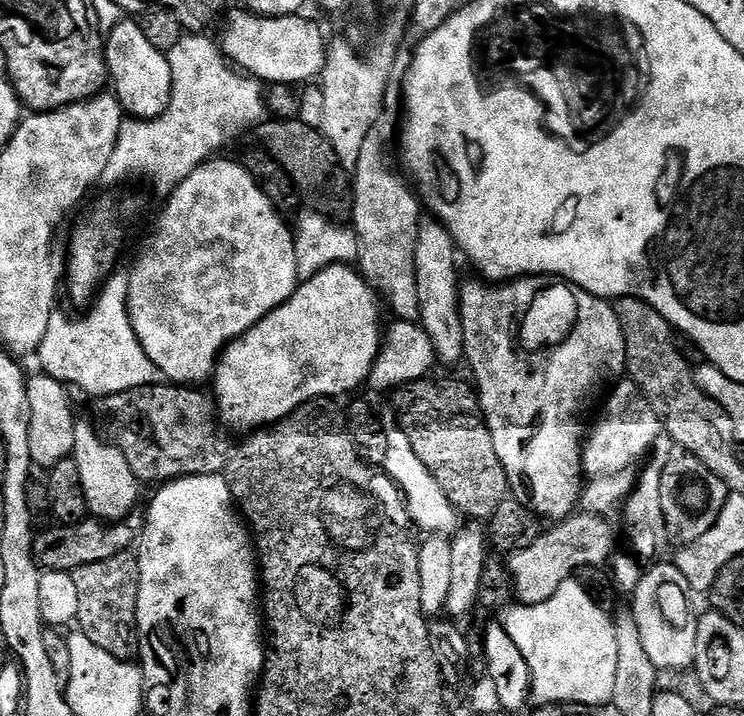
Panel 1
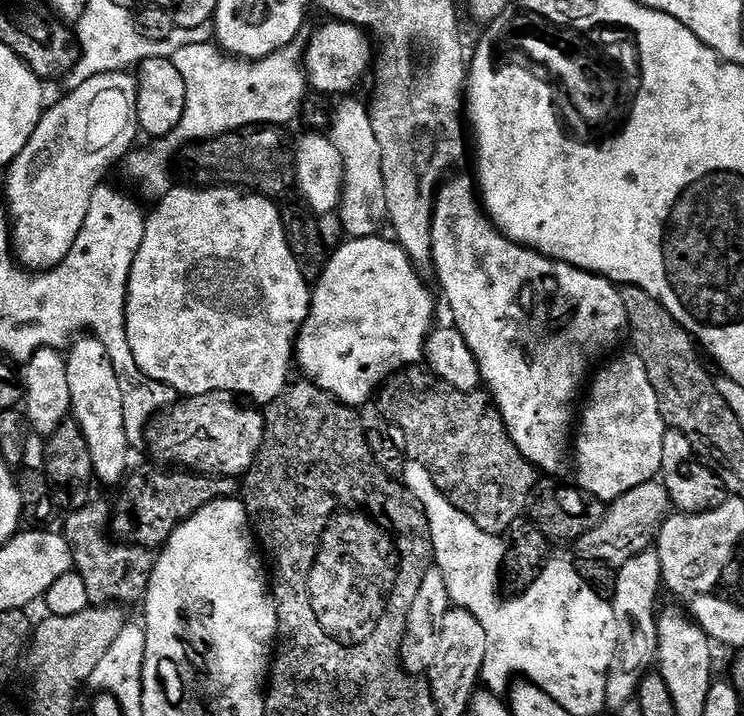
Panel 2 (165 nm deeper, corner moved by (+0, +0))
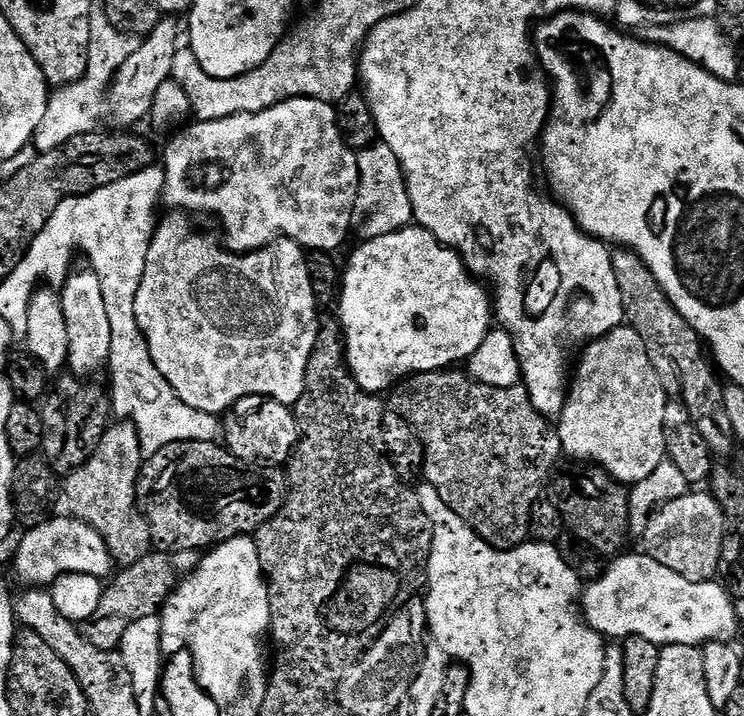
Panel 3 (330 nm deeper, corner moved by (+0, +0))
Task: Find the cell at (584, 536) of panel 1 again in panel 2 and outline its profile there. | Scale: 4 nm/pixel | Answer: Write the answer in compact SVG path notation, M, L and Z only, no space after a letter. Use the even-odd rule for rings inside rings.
M659 479L647 480L642 486L634 486L626 494L607 505L604 518L580 539L575 541L574 548L584 560L597 560L600 564L613 564L613 569L619 569L630 558L650 548L661 524L670 512L668 492Z

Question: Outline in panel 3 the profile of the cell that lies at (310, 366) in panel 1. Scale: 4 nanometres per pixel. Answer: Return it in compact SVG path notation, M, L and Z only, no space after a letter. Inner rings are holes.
M419 226L398 229L396 233L386 234L384 237L365 239L361 244L361 248L353 250L352 257L348 260L348 268L346 264L343 269L338 297L338 309L340 308L338 319L344 333L344 350L348 357L348 368L351 369L352 377L358 382L358 386L362 386L362 390L373 394L384 394L397 382L409 376L414 376L418 372L439 372L459 365L456 364L459 360L460 363L467 362L474 354L474 350L478 350L478 346L482 346L486 334L493 327L494 300L489 289L464 267L460 255L453 248L447 248L445 244L440 244L438 238L434 238L434 234L430 234Z

